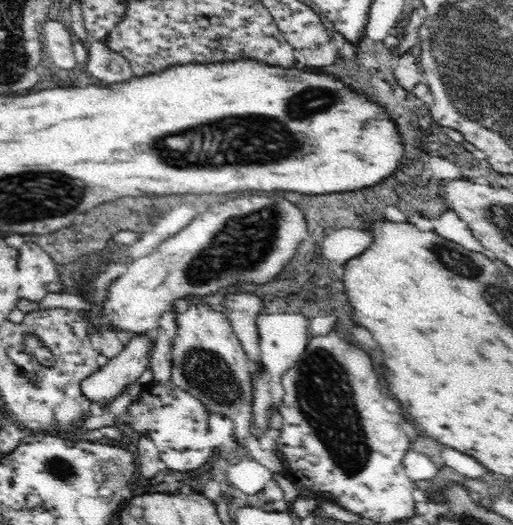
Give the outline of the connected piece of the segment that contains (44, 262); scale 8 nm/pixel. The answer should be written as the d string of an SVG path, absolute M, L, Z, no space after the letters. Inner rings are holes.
M27 242L21 249L18 259L18 279L20 293L31 302L41 301L49 292L45 288L47 283L58 283L58 271L53 258L36 243Z

